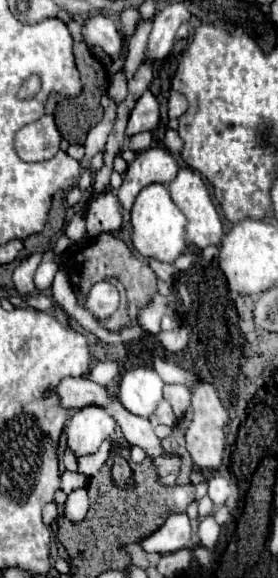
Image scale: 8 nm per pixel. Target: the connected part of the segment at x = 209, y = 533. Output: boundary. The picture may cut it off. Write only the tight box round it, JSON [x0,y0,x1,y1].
[198,515,220,551]

